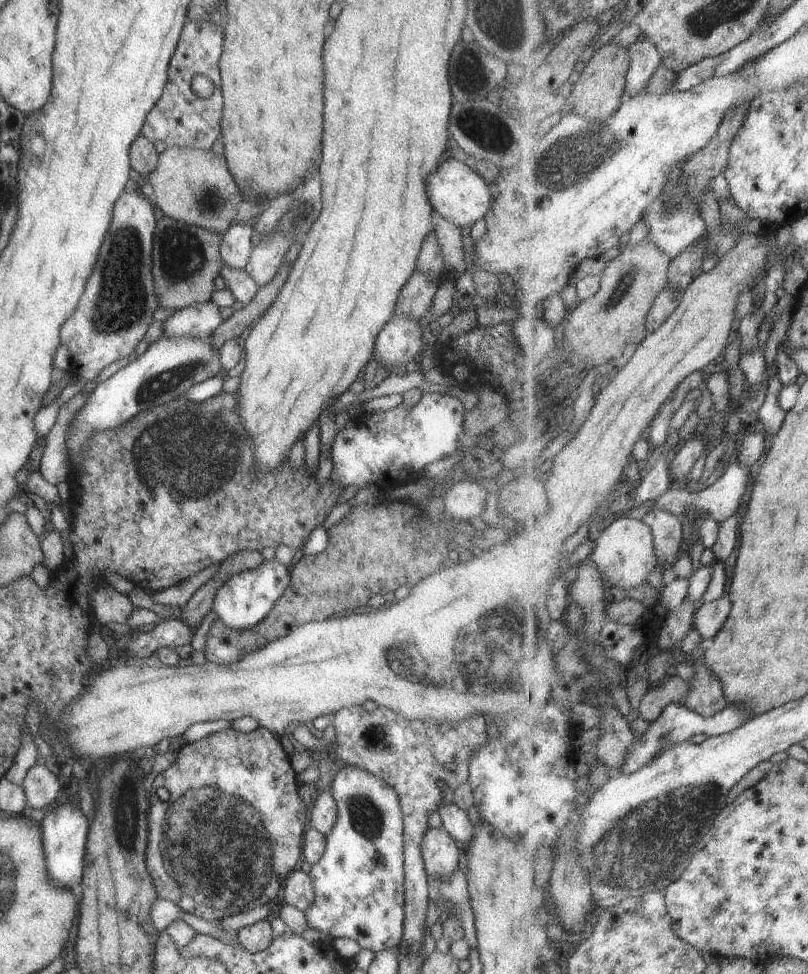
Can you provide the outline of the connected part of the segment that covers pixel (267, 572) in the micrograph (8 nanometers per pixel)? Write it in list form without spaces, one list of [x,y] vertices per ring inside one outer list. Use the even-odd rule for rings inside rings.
[[[276,558],[264,560],[251,570],[231,575],[218,589],[212,600],[212,610],[229,628],[246,629],[257,625],[271,610],[274,602],[285,592],[290,583],[289,566]]]

